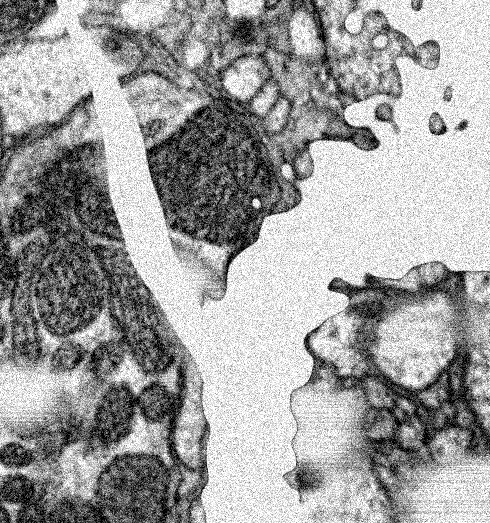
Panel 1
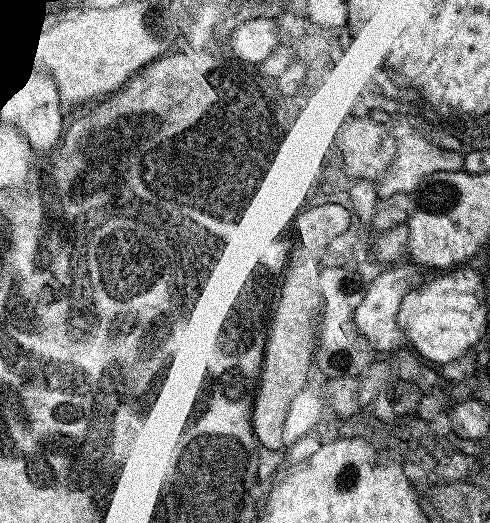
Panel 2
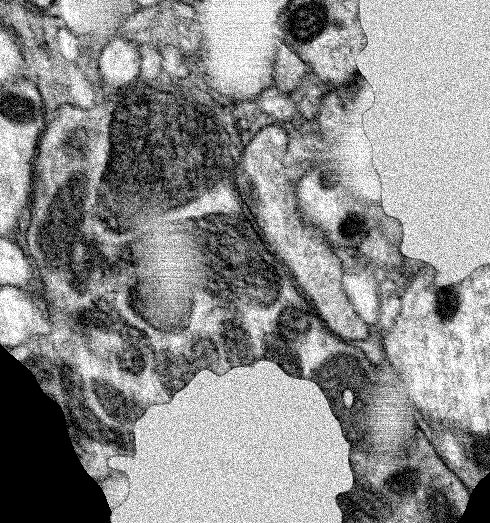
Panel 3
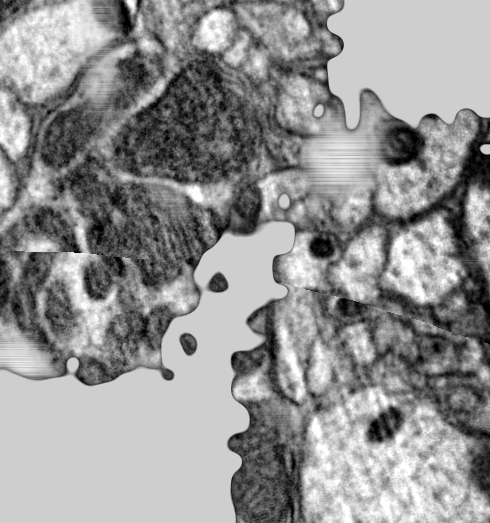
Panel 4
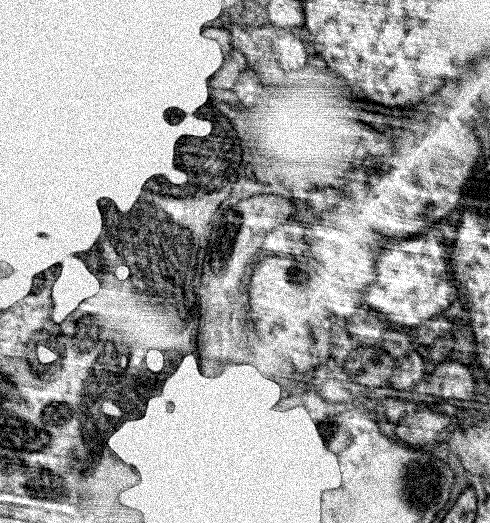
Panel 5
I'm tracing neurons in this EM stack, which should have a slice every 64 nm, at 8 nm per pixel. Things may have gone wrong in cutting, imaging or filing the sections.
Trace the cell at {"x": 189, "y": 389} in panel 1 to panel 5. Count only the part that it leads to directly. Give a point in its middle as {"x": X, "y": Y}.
{"x": 221, "y": 348}

